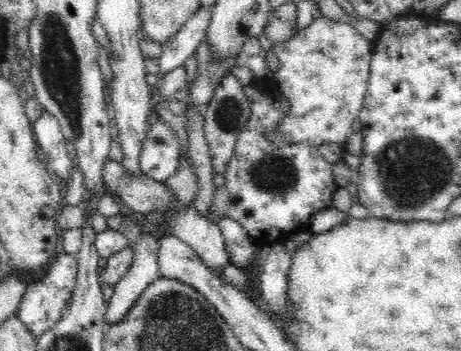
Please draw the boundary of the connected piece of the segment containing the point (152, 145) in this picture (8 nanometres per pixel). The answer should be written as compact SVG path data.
M161 118L153 122L139 154L141 172L157 182L165 182L179 166L181 144L171 126Z

